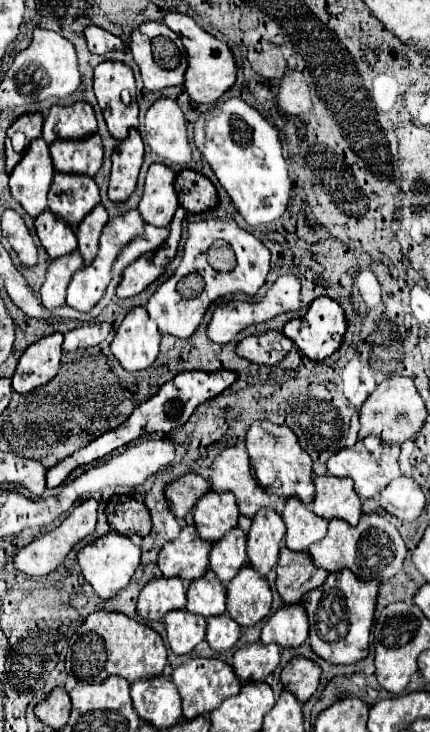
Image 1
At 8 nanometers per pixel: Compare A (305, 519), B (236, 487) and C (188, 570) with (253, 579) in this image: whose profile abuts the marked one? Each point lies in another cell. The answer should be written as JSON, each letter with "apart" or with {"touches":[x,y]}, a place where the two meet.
{"A":"apart","B":"apart","C":"apart"}

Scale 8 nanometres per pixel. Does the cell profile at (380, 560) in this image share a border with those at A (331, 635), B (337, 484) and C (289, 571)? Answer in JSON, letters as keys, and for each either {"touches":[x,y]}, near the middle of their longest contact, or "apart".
{"A":{"touches":[356,575]},"B":{"touches":[346,521]},"C":{"touches":[315,564]}}

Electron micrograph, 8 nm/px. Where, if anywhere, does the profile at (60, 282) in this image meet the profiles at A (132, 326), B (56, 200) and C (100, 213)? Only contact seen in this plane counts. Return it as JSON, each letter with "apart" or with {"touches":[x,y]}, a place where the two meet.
{"A":"apart","B":"apart","C":{"touches":[81,257]}}

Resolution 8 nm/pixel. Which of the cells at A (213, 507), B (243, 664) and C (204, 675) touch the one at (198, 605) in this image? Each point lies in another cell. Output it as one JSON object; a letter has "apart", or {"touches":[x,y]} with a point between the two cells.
{"A":"apart","B":"apart","C":"apart"}

